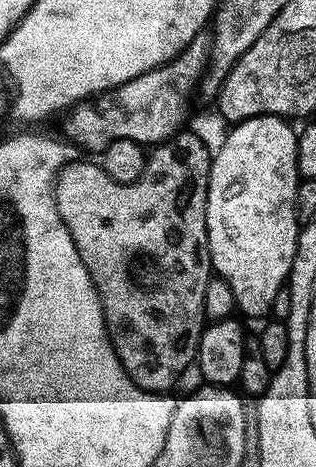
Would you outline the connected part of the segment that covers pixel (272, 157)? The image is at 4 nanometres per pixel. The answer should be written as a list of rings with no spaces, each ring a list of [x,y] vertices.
[[[260,114],[244,118],[215,150],[209,163],[209,191],[205,205],[205,223],[209,241],[209,265],[212,273],[231,284],[231,293],[240,313],[264,319],[272,311],[275,296],[287,286],[297,247],[297,135],[290,123],[278,114]]]

